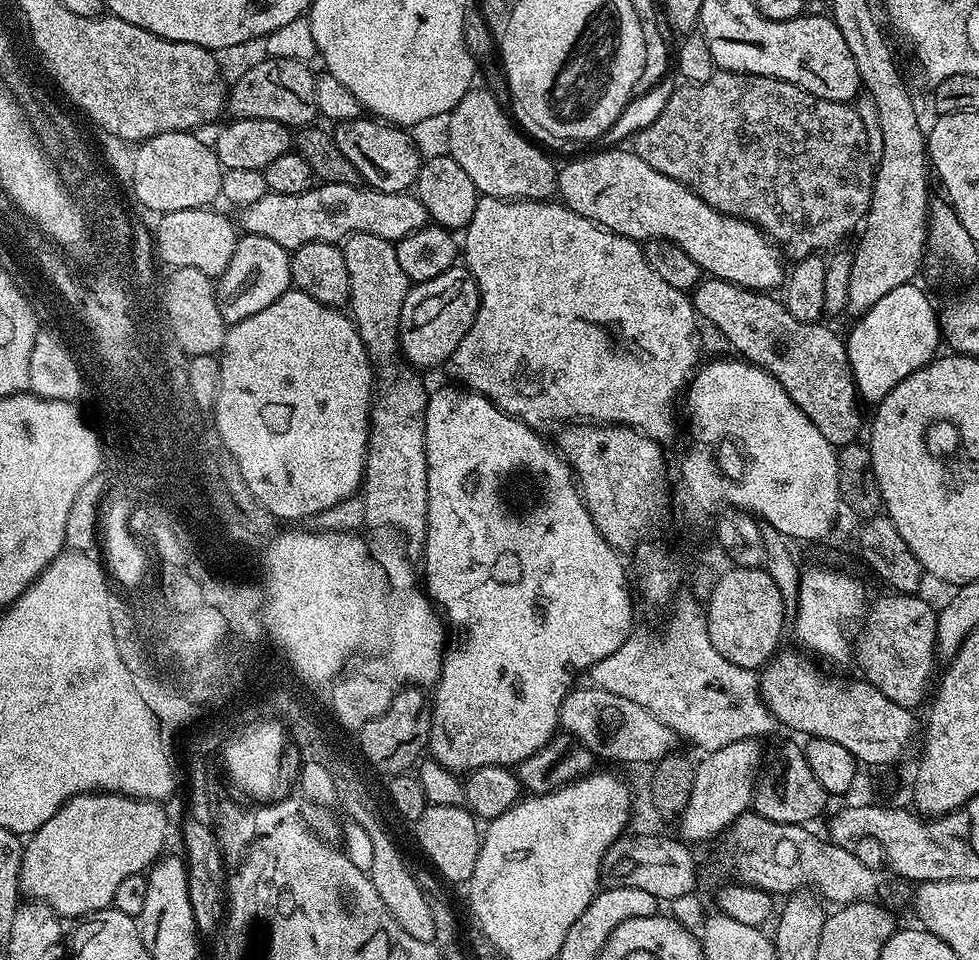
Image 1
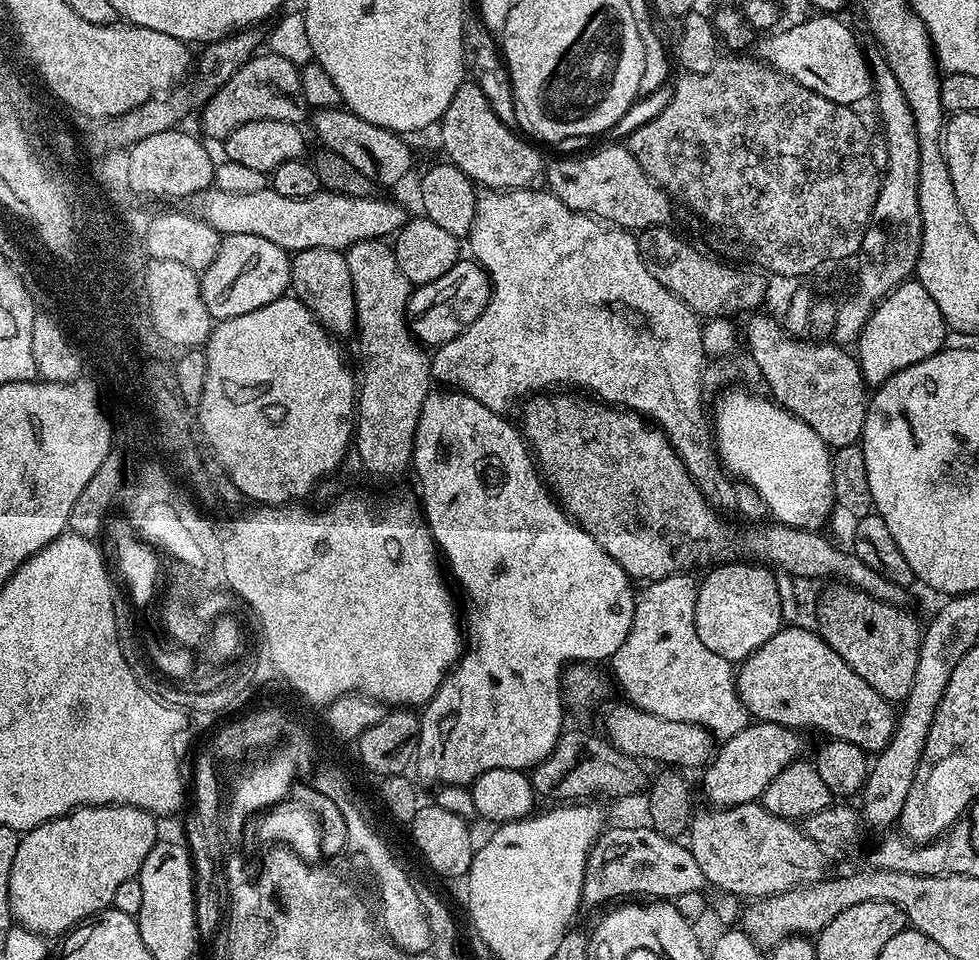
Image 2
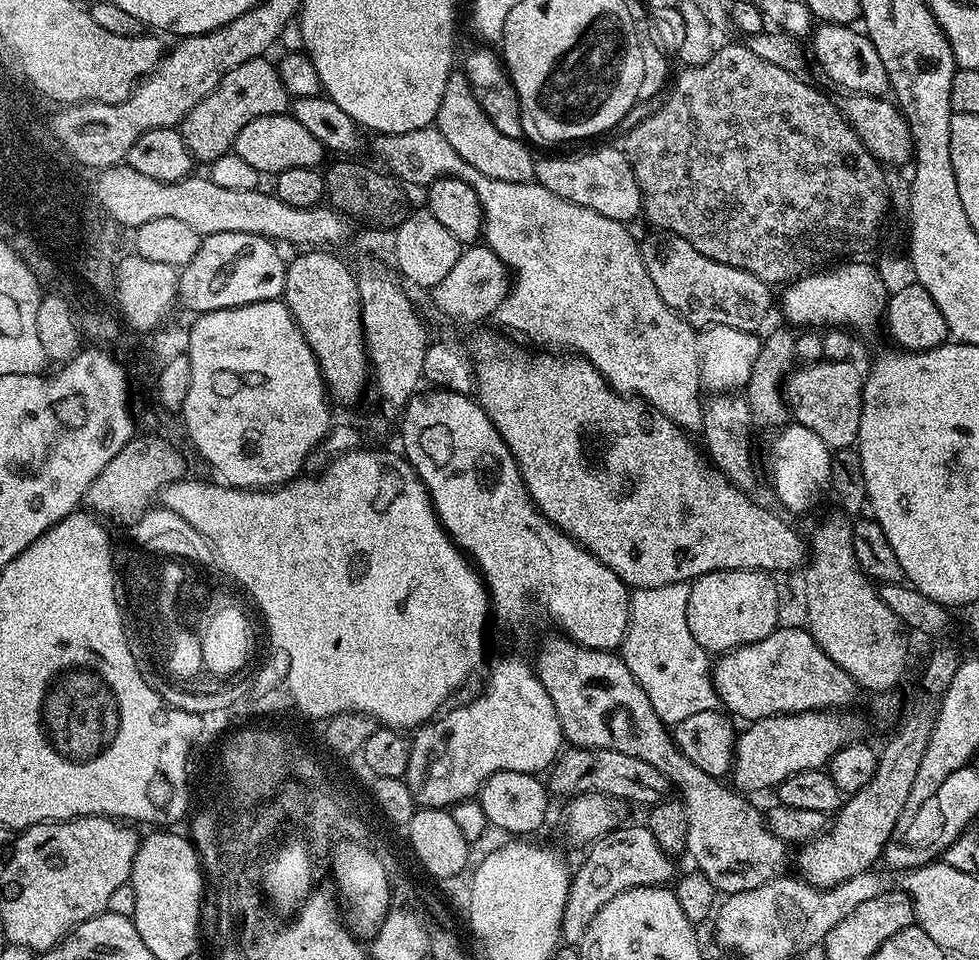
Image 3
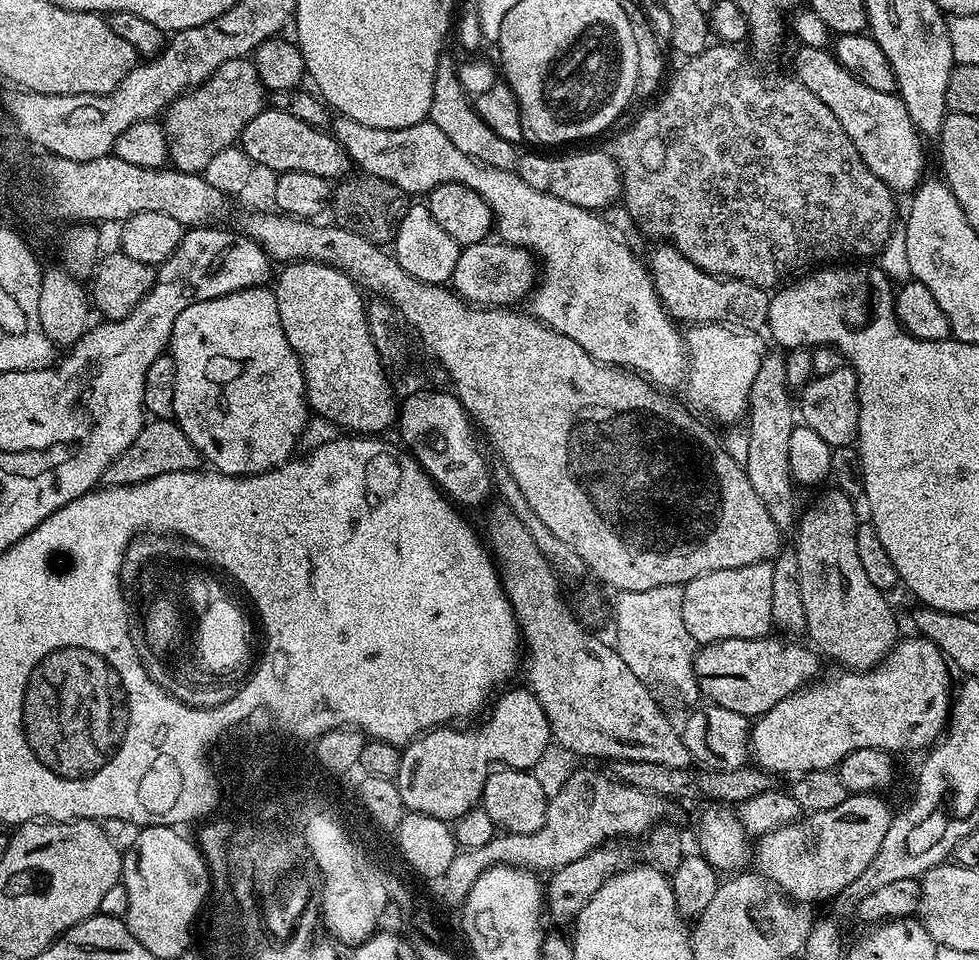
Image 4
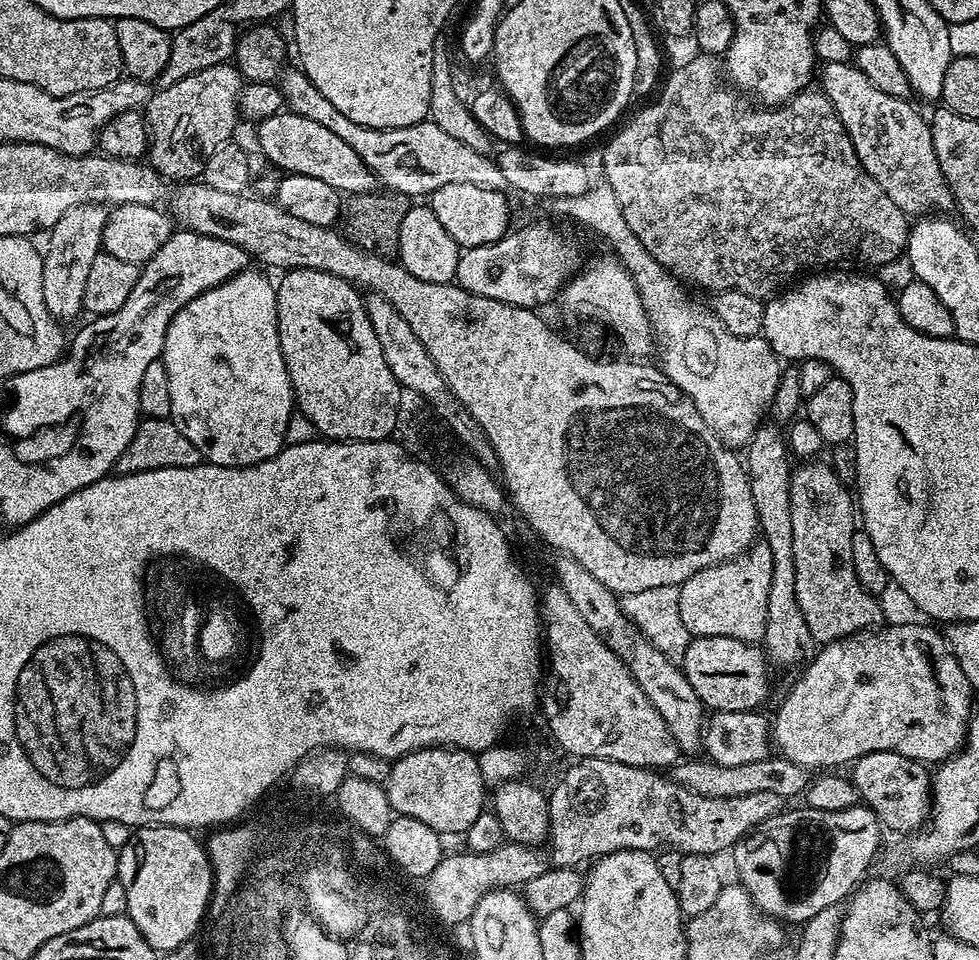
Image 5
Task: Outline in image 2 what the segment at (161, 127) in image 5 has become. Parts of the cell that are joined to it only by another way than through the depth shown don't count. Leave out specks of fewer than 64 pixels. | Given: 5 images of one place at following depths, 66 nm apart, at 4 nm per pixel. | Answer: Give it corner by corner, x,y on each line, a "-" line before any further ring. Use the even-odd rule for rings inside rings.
267,55
253,56
203,105
199,116
204,123
203,135
209,141
224,141
231,132
238,130
238,126
246,126
246,122
277,120
303,125
304,119
309,119
310,109
304,93
301,69
285,56

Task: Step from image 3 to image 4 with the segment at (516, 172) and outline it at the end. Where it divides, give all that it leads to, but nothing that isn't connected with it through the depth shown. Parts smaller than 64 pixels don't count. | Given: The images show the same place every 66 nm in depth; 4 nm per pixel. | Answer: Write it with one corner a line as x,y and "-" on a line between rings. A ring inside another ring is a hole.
448,54
441,55
436,67
434,98
430,102
428,120
434,126
438,126
438,130
442,130
442,134
446,134
446,138
450,138
450,142
454,142
454,146
458,146
458,150
462,150
462,154
470,154
470,158
474,158
479,164
515,169
518,159
517,145
500,138
496,129
491,128
476,113
470,95
459,81
457,67
457,61
452,61

